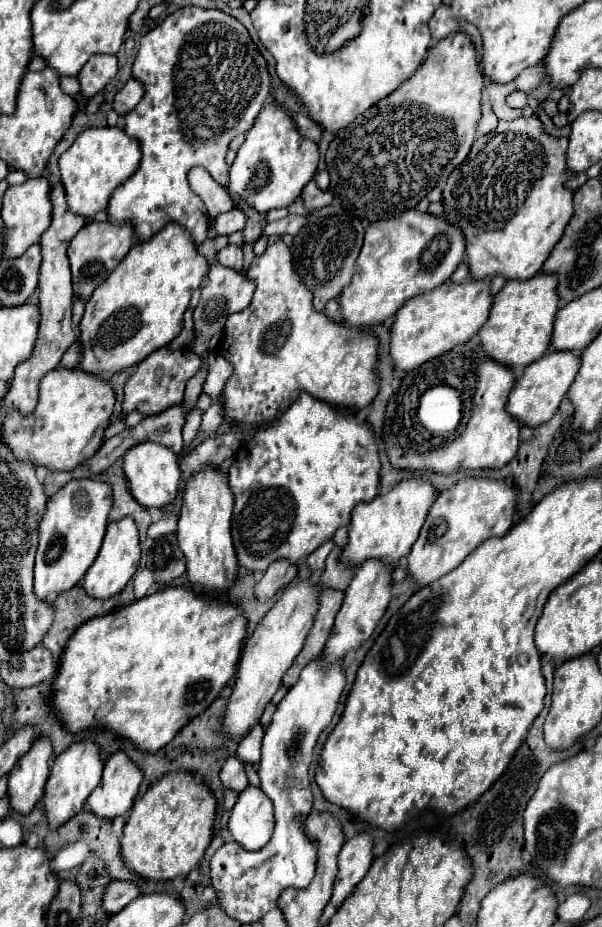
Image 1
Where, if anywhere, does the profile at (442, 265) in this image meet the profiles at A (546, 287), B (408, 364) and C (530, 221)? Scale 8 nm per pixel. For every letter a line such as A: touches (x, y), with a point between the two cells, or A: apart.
A: apart
B: touches (419, 294)
C: touches (459, 230)

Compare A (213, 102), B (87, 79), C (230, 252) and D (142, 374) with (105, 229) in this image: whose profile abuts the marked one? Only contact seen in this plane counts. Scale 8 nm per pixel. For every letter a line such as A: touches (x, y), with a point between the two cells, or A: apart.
A: touches (121, 223)
B: apart
C: apart
D: apart

